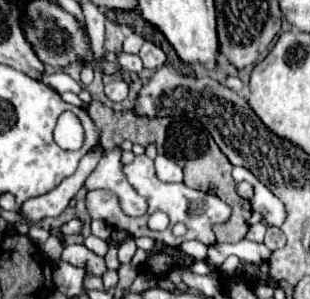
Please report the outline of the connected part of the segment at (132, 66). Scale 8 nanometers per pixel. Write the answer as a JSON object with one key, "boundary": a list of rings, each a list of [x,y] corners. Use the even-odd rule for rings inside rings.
{"boundary":[[[121,53],[121,55],[119,55],[119,59],[117,59],[117,63],[119,63],[119,67],[121,67],[123,71],[135,71],[135,73],[139,73],[139,71],[143,69],[139,55]]]}

